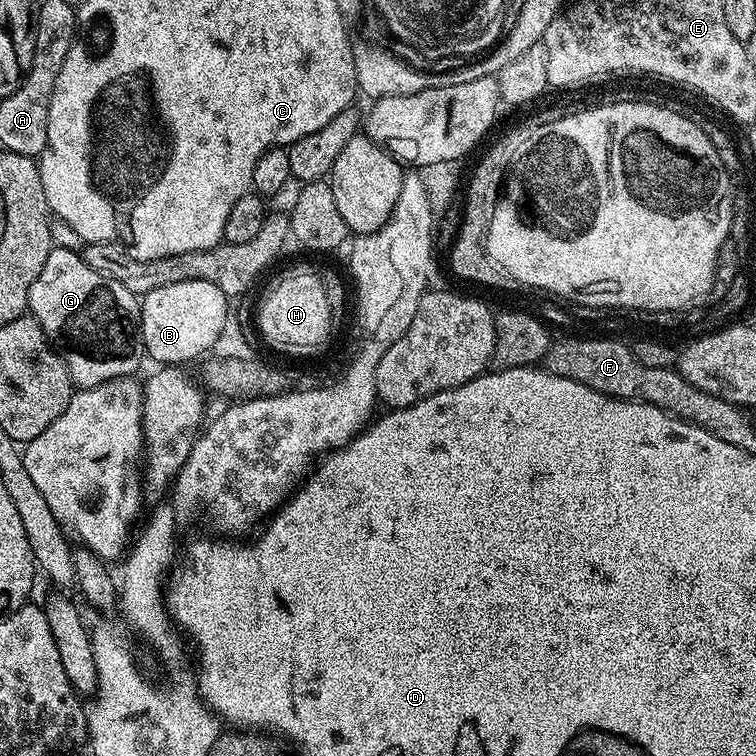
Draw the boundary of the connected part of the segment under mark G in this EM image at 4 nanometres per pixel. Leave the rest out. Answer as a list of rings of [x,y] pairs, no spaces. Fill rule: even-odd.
[[[53,247],[50,258],[46,258],[46,266],[42,266],[42,274],[38,274],[38,278],[34,278],[34,286],[30,286],[27,311],[39,322],[48,343],[66,362],[70,378],[77,389],[93,388],[114,378],[132,376],[139,370],[140,363],[145,363],[140,300],[133,292],[126,290],[122,282],[114,282],[114,278],[106,278],[98,274],[98,270],[90,270],[81,253]]]

